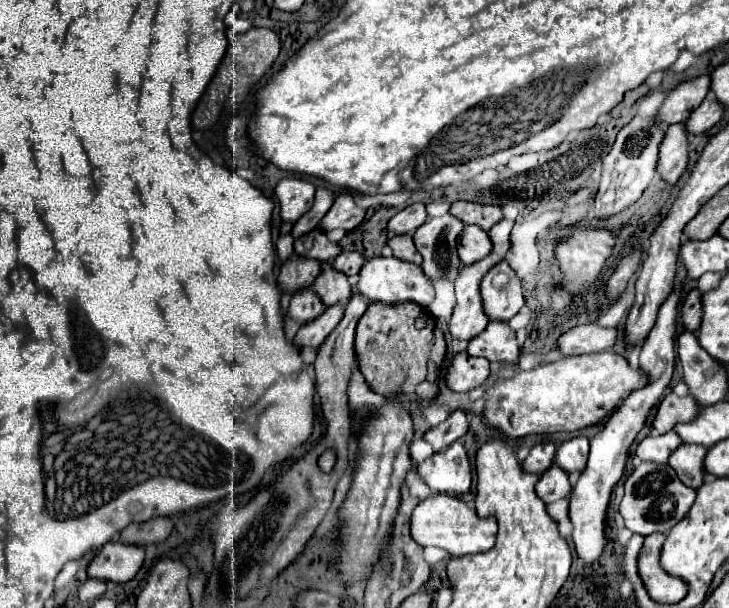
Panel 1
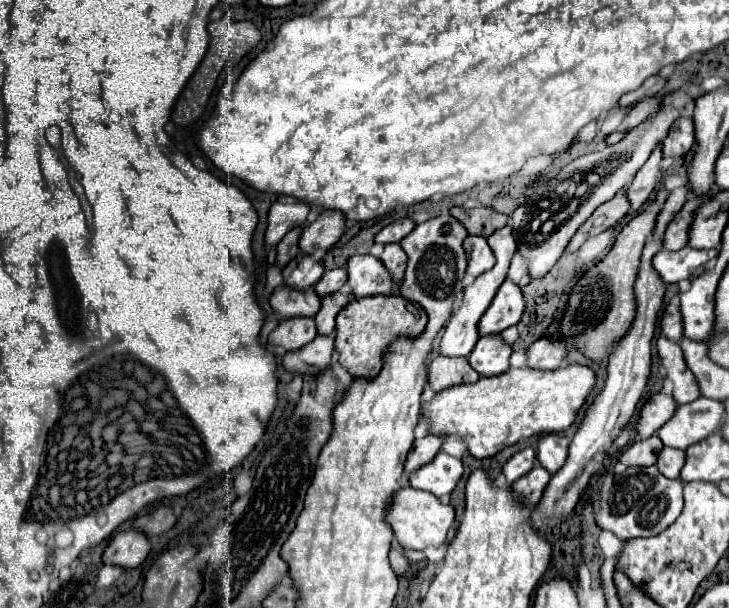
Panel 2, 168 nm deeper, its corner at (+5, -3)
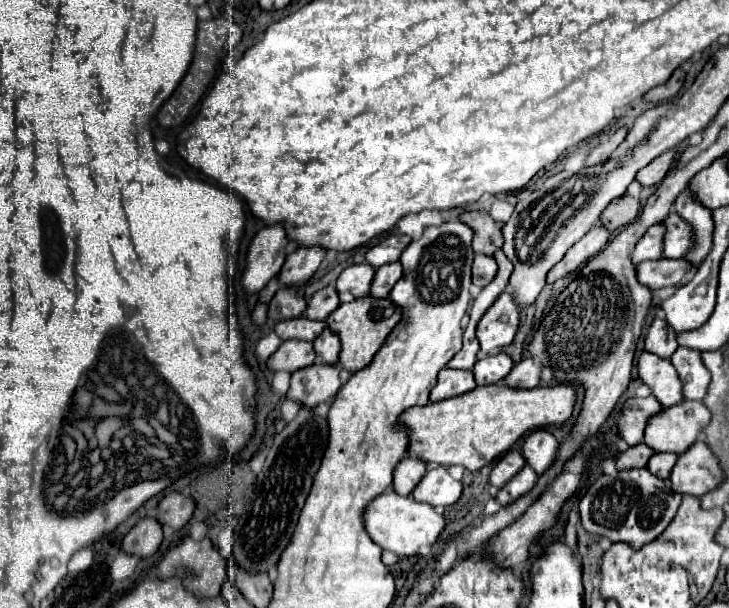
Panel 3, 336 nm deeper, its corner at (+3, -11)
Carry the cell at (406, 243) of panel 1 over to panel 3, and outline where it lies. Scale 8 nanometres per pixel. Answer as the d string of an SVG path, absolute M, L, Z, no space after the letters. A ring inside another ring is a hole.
M392 262L392 264L386 264L386 266L378 268L376 278L374 278L374 288L370 290L370 296L388 298L390 290L394 288L394 284L400 278L402 278L402 264L400 262Z

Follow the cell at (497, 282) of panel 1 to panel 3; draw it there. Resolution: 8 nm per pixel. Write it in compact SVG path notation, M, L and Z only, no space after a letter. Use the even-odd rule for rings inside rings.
M508 292L500 294L498 300L482 316L476 328L482 352L490 354L498 348L508 346L518 332L518 324L520 324L520 312L512 294Z

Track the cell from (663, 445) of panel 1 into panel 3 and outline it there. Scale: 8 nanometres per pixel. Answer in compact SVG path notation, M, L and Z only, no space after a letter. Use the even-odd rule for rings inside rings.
M638 444L622 452L616 460L618 470L632 470L632 468L646 468L648 460L654 456L654 450L646 444Z

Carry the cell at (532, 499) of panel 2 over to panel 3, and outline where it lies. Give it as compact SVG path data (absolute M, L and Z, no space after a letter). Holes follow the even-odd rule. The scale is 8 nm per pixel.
M526 466L522 468L522 472L518 472L518 476L514 480L510 480L510 484L506 484L506 488L502 488L496 496L496 500L502 504L502 506L510 506L512 502L516 502L518 498L526 496L538 482L538 474Z

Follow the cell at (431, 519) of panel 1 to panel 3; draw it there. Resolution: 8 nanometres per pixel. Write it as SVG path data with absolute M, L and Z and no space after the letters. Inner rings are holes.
M392 488L382 496L378 496L378 500L370 502L370 508L366 508L366 530L370 538L382 550L390 550L400 558L418 554L422 546L432 548L438 542L444 526L446 526L446 520L440 512L436 512L434 506L416 502L412 496L400 496Z

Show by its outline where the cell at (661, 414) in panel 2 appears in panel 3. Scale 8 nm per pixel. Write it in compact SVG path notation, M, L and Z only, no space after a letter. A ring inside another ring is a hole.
M654 396L648 398L630 398L624 404L622 416L618 420L618 432L620 436L630 444L642 444L644 442L644 428L648 424L648 420L656 414L662 412L662 404L658 404L658 400Z

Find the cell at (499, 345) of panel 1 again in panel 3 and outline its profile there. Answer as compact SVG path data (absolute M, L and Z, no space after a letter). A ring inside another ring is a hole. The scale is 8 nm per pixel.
M504 352L500 354L494 354L494 356L488 356L484 360L478 360L474 364L474 378L480 386L484 384L496 384L500 380L504 380L508 376L508 372L512 370L512 358Z

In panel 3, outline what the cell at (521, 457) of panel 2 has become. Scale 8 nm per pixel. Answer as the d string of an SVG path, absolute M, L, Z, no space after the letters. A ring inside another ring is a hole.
M510 450L510 452L496 464L496 468L492 470L492 474L490 474L492 486L502 488L502 486L504 486L506 482L510 482L524 466L526 466L524 456L522 456L518 450Z

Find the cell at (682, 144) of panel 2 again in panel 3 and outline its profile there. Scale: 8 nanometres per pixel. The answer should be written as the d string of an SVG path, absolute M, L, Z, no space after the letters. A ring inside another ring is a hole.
M670 148L668 152L660 154L656 160L652 160L642 172L638 172L636 180L642 182L642 186L652 186L652 184L658 184L662 182L662 178L668 174L668 170L674 166L678 158L678 150L676 148Z

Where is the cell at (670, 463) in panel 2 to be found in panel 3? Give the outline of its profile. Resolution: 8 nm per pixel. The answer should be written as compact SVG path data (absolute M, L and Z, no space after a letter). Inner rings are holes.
M654 454L654 458L650 458L650 464L646 466L654 476L658 476L658 478L662 478L662 480L670 480L670 474L672 474L672 468L674 468L674 464L676 464L676 460L678 460L678 456L674 456L674 454Z

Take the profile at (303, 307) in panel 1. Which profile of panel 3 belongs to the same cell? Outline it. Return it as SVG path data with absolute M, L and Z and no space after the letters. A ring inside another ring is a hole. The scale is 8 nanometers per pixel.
M286 340L268 358L268 368L270 370L294 372L298 368L310 366L314 362L314 358L316 358L316 352L312 348L312 342L306 342L306 340Z

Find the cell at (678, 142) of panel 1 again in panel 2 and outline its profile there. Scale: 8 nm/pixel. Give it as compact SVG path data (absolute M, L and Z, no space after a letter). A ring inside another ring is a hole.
M658 146L658 148L652 152L652 156L646 160L646 164L638 170L638 174L634 176L632 184L626 188L632 210L640 210L640 206L648 200L648 196L652 194L652 190L658 186L656 174L660 172L660 168L658 168L660 160L662 160L662 150L660 150L660 146Z

